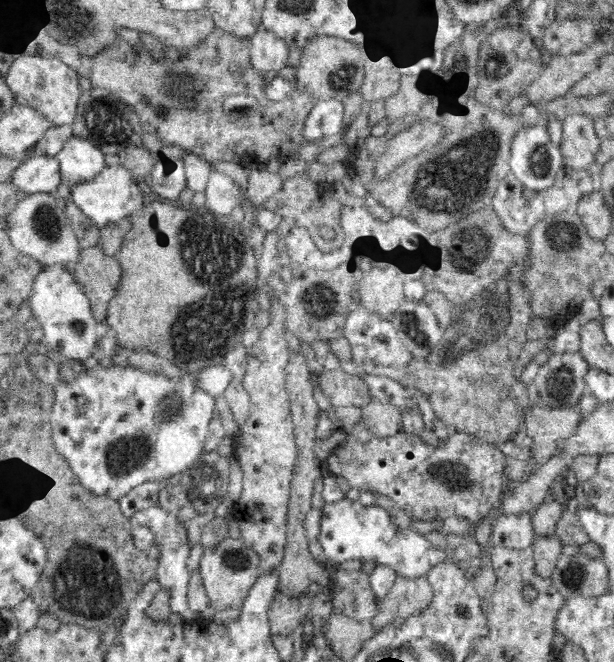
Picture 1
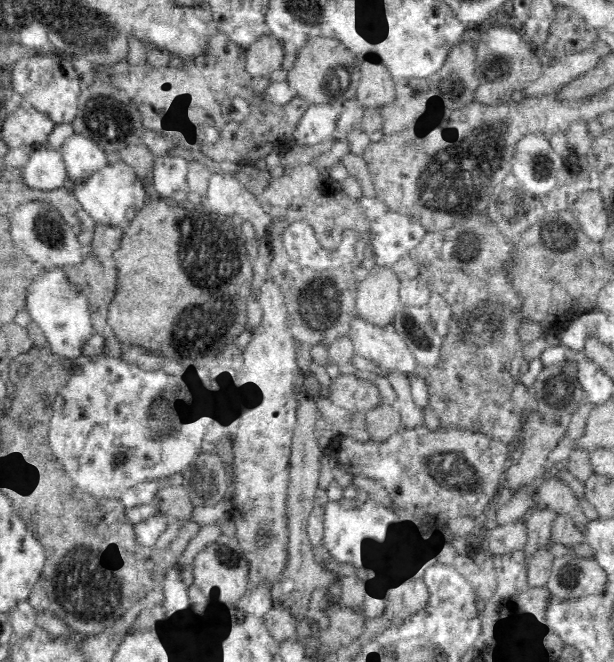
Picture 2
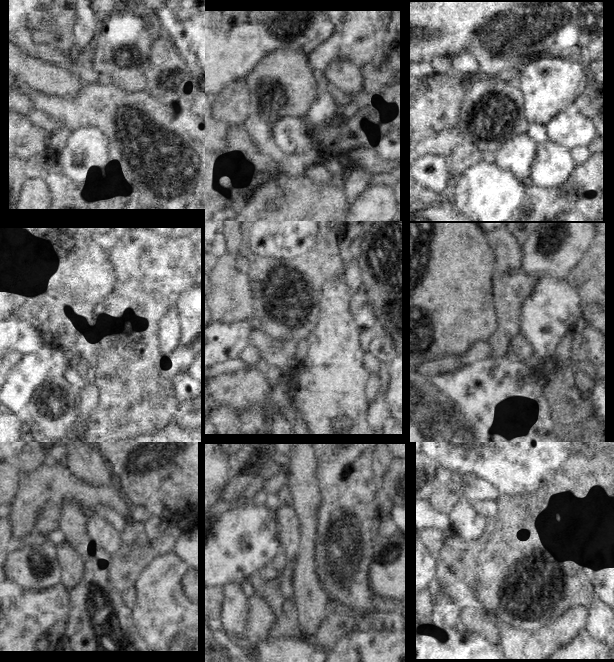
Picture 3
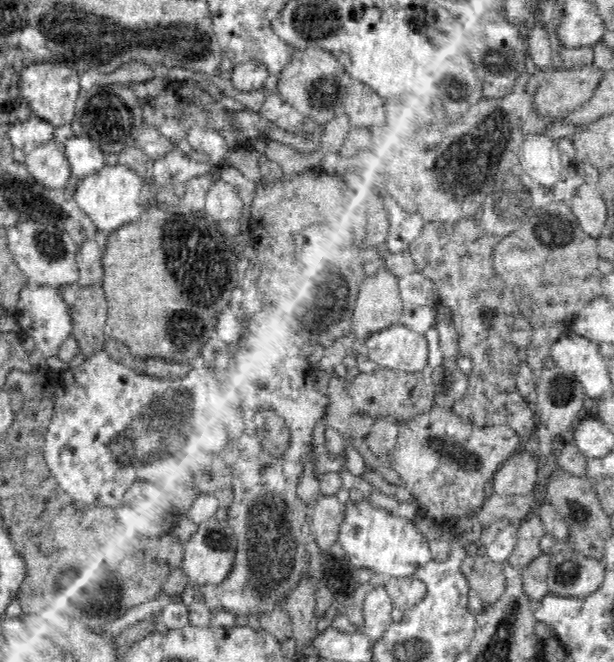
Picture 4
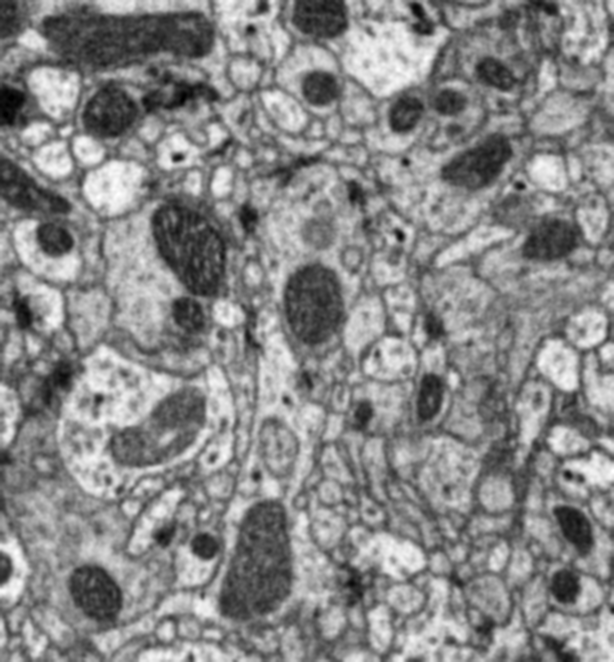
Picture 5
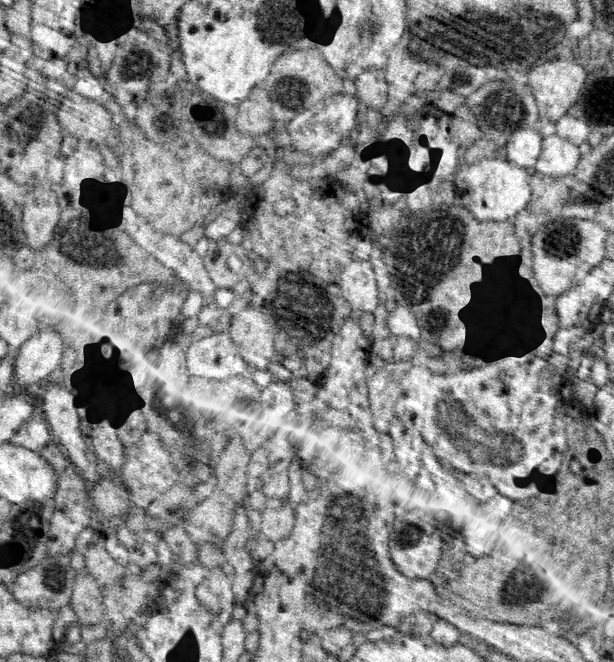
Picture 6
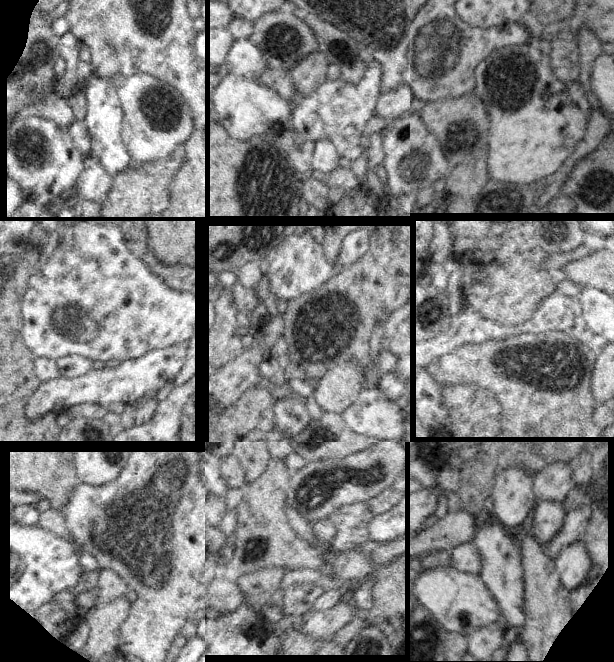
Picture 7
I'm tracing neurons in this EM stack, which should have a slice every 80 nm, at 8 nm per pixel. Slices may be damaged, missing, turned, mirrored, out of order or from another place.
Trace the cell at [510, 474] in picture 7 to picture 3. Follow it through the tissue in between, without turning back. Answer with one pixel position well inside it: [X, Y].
[34, 368]

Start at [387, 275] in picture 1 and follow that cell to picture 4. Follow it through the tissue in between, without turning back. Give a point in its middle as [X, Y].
[379, 305]

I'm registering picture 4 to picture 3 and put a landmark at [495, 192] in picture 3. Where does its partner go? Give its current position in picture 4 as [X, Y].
[103, 196]

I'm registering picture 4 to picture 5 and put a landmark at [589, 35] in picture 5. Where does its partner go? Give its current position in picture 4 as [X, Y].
[578, 19]

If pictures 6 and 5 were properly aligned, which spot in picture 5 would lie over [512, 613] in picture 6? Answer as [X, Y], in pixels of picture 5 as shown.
[106, 618]

